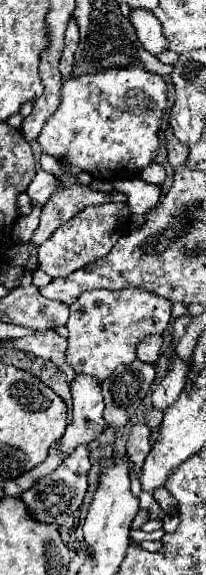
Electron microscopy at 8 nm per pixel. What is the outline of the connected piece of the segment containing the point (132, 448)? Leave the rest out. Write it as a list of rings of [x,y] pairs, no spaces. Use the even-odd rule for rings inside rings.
[[[137,423],[131,428],[126,452],[135,464],[136,478],[139,479],[146,456],[151,449],[150,430],[147,425]]]

